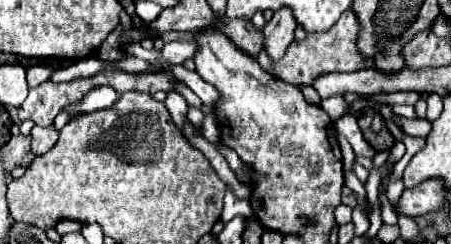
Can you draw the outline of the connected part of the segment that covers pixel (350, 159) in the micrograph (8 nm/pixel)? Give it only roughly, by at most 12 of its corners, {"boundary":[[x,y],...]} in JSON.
{"boundary":[[339,136],[343,170],[353,172],[355,154],[349,142]]}

